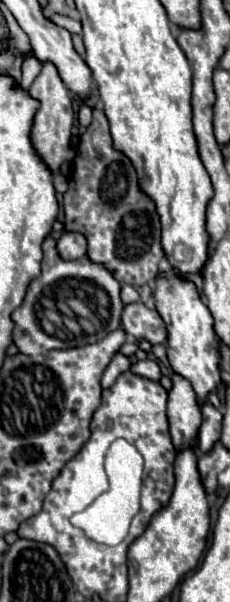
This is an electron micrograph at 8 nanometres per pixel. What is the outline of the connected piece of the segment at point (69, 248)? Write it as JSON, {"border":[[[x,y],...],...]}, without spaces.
{"border":[[[63,233],[57,241],[57,251],[63,259],[79,259],[87,253],[87,241],[81,233]]]}

